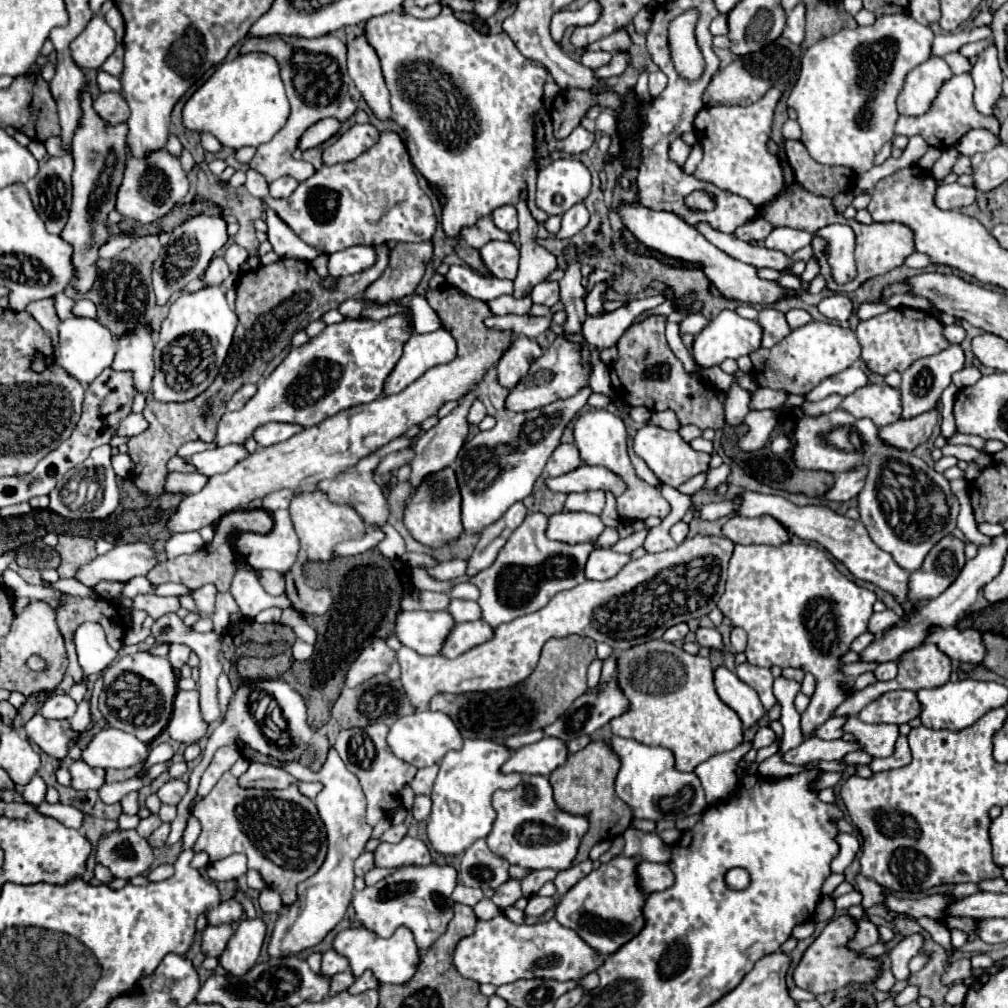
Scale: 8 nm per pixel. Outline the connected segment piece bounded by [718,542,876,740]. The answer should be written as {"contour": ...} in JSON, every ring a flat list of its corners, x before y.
{"contour":[[786,542,780,546,738,544,730,558,726,590,718,608,732,620,732,626,746,630,748,664,764,668,800,664,802,670,816,676,816,696,800,716,802,736,808,740,846,698,838,686,838,680,844,678,838,670,840,656,850,650,854,638,866,632,874,602,876,594,840,574,820,548]]}

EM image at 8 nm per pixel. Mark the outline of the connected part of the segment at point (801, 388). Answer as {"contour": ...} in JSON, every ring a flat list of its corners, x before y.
{"contour":[[808,322,792,330,784,340,772,348,760,348,750,354,752,378,762,388,784,388,790,394,806,394,824,378,830,378,860,358,860,344,856,332,832,322]]}

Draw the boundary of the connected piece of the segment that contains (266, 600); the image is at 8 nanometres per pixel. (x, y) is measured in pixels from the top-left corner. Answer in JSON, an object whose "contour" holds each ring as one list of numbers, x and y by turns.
{"contour":[[242,560,238,562,236,574,232,578,230,594,234,596,234,600,238,602,242,614,246,618,254,618,260,610,266,610,270,606,278,606,278,608,290,608,292,606,286,596,266,594,266,590,262,588,262,584,256,578,256,572,246,568]]}

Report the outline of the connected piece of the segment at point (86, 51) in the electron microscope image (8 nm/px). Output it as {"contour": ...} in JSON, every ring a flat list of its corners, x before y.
{"contour":[[94,16,84,32,74,42,70,42,72,60,80,68,100,68,114,48,114,30,106,24,104,16]]}

